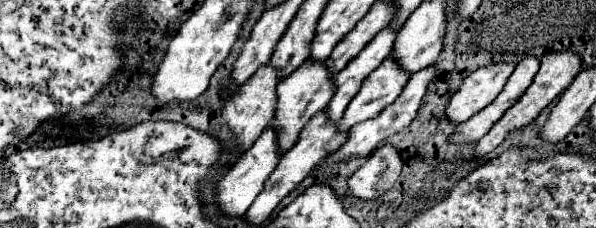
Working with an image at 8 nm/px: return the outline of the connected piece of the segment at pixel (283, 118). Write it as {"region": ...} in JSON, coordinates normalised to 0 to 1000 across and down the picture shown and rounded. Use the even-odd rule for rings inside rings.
{"region":[[[510,276],[507,303],[500,303],[500,320],[490,320],[487,338],[480,338],[480,355],[466,364],[466,443],[463,443],[463,478],[460,478],[460,531],[453,557],[460,557],[463,583],[463,636],[470,680],[477,680],[483,654],[493,645],[493,627],[503,601],[507,557],[534,496],[540,487],[554,425],[560,408],[560,373],[557,373],[557,329],[547,320],[547,285],[544,276]]]}

